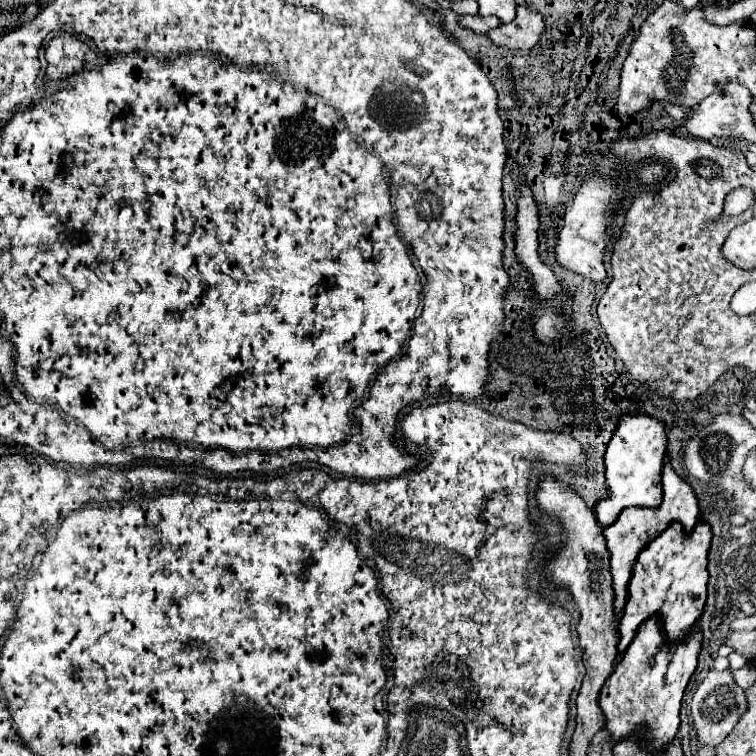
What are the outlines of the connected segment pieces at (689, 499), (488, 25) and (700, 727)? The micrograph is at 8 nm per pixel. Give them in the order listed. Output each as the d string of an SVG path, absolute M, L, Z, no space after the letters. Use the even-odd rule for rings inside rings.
M668 460L664 462L664 468L662 468L662 490L664 490L664 498L662 498L662 504L658 508L654 508L654 510L650 510L650 508L626 508L626 510L620 512L620 516L616 518L614 524L610 524L608 528L604 528L606 548L610 552L610 574L612 574L612 588L614 588L614 614L618 614L624 608L626 586L628 586L628 580L632 576L632 566L634 566L638 554L658 534L662 534L664 528L668 528L674 522L682 524L684 532L690 532L690 528L696 526L696 516L698 516L696 494L672 470L672 466L668 464Z
M476 14L474 16L460 16L460 24L464 28L470 28L470 30L482 32L482 34L486 34L492 28L502 26L502 22L498 22L496 16L476 16Z
M710 670L708 676L698 684L690 704L690 718L694 720L698 742L706 746L718 746L730 734L730 730L734 728L738 718L744 714L744 710L746 710L744 690L734 684L730 670L724 670L724 672Z

